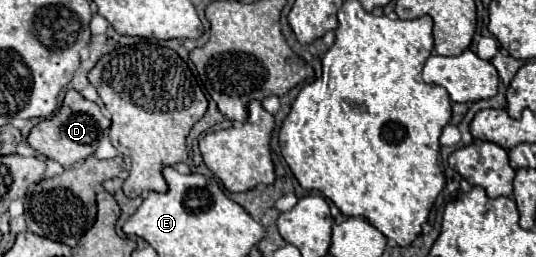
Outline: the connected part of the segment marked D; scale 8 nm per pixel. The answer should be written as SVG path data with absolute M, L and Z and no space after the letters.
M68 90L62 102L62 108L52 118L42 120L32 128L28 136L28 144L40 154L44 154L46 158L52 158L68 168L78 160L84 160L94 154L94 150L98 148L98 138L102 138L102 132L106 132L110 124L112 124L110 118L102 114L102 108L96 102L86 100L76 90Z

